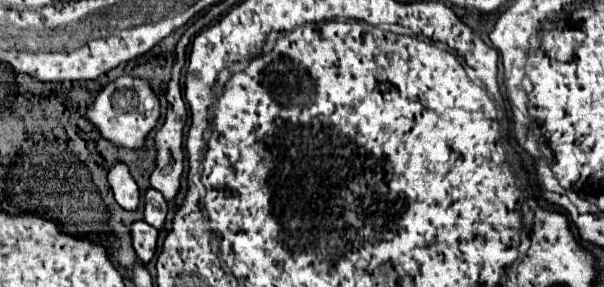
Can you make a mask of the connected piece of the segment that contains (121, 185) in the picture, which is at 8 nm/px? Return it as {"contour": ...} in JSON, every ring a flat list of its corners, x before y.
{"contour":[[116,163,108,179,112,183,112,191,114,191,118,205,126,211,136,211,140,205,140,191,138,191,136,181,128,173,128,167,124,167,124,163]]}

